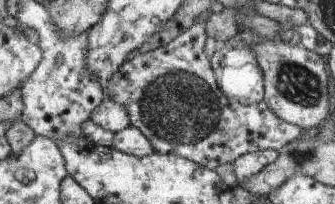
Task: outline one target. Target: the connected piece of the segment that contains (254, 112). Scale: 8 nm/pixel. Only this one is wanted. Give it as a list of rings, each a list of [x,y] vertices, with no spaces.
[[[207,22],[195,23],[174,39],[159,44],[157,49],[127,59],[108,82],[105,97],[126,108],[130,125],[138,128],[138,131],[150,140],[155,153],[174,154],[210,170],[233,163],[248,153],[268,149],[280,151],[288,142],[301,138],[302,128],[278,118],[266,106],[266,102],[240,104],[238,100],[229,100],[222,95],[212,70],[211,60],[204,53],[208,39],[206,24]]]

